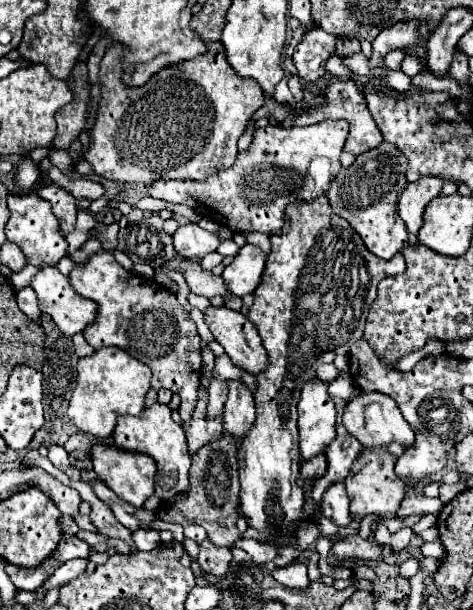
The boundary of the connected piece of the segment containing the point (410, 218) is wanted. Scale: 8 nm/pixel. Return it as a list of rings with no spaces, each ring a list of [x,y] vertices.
[[[428,176],[428,178],[420,178],[416,182],[410,182],[406,186],[406,190],[402,192],[400,202],[398,202],[398,212],[400,212],[400,218],[404,220],[408,232],[416,234],[420,230],[422,212],[430,200],[440,196],[442,184],[444,184],[442,178]]]

